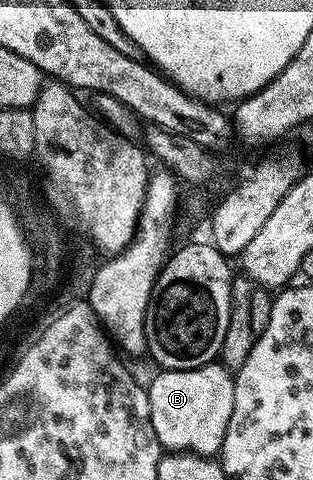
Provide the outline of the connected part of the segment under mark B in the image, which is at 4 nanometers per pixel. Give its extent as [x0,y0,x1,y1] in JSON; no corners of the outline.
[146,360,235,455]

